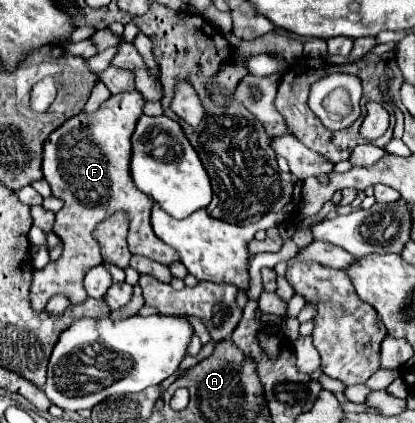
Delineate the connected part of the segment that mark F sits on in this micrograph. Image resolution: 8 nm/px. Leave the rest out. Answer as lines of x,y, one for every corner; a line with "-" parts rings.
137,90
113,94
95,114
77,114
47,138
43,154
43,174
53,188
53,196
65,202
63,208
57,212
53,225
53,232
63,243
63,251
57,262
47,264
33,274
31,302
35,310
45,308
53,294
67,294
71,302
85,302
87,292
83,288
83,278
93,266
99,266
101,262
99,244
91,236
91,232
99,222
119,210
131,214
131,254
151,258
165,266
179,262
177,250
161,242
153,232
153,198
137,190
131,178
131,136
137,126
137,118
143,116
143,108
145,98

